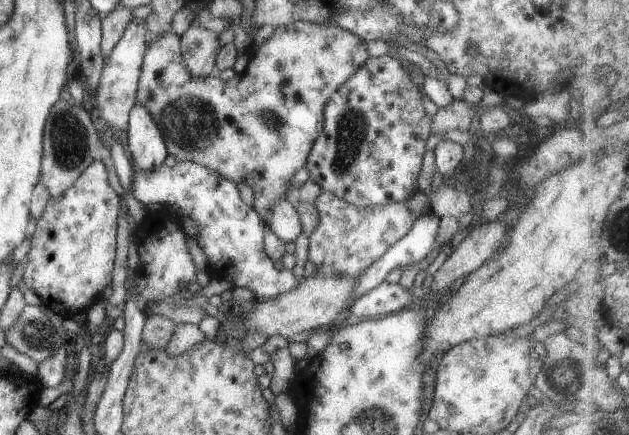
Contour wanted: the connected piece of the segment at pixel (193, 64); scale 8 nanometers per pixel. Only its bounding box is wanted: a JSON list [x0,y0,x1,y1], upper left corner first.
[179,27,219,79]

